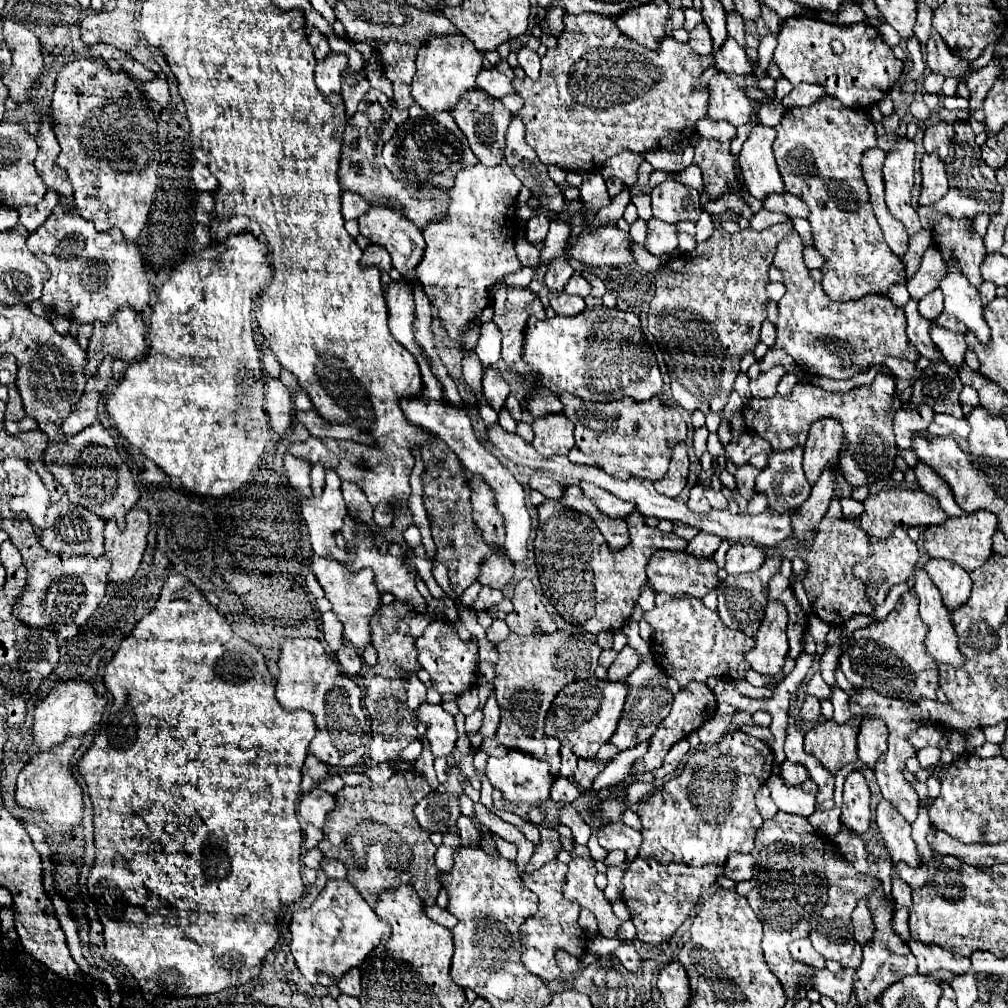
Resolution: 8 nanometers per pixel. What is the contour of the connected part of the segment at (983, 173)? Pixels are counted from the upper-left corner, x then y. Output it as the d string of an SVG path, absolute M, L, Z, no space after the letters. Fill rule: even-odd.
M956 122L954 130L956 130L956 138L954 138L954 146L952 146L954 154L948 154L946 160L944 160L946 174L948 174L948 180L950 180L950 190L948 190L948 194L940 202L936 202L932 206L918 208L920 222L928 230L942 216L950 216L954 220L962 218L962 216L974 218L980 212L986 212L986 214L992 216L996 212L996 206L1000 206L1002 186L996 182L994 170L986 162L982 162L980 146L976 146L976 142L974 142L974 132L972 132L970 124L968 122Z

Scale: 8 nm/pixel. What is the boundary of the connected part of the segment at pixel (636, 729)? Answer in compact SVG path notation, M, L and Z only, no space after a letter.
M654 660L640 662L640 666L626 680L630 684L630 694L626 698L624 714L622 714L622 718L618 722L618 730L610 738L610 742L616 744L618 750L626 750L626 748L636 746L638 742L648 740L654 734L660 720L666 718L666 714L670 712L670 706L672 706L672 700L674 700L672 692L666 686L666 674L664 674L662 666L656 664Z

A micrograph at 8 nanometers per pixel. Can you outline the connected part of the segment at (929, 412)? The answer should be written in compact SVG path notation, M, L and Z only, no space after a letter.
M904 402L904 406L894 416L894 434L898 448L908 450L912 442L912 434L924 432L932 424L932 418L934 418L934 410L928 404L912 408L910 402Z

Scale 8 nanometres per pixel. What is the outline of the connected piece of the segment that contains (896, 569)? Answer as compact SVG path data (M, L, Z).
M896 528L892 532L892 536L884 538L884 540L872 540L870 544L870 556L862 562L858 562L852 570L852 574L864 582L866 586L866 598L872 606L878 606L884 602L888 590L894 586L894 584L900 584L900 582L906 582L914 570L916 570L916 564L918 564L918 548L916 544L910 540L910 536L906 534L906 530L900 530Z

